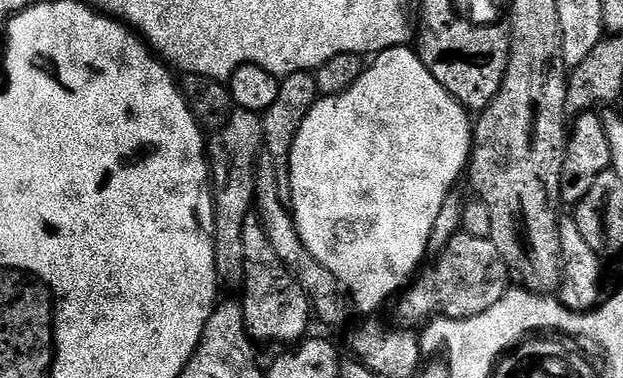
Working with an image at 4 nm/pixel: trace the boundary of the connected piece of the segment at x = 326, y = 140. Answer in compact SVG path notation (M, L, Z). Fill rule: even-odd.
M404 45L381 51L374 56L372 63L375 64L372 67L370 64L364 70L357 85L353 85L353 89L340 95L329 95L317 100L313 109L305 117L297 133L297 141L293 141L293 149L289 156L291 162L289 206L295 216L297 229L301 233L301 241L305 241L305 249L309 249L309 253L313 253L313 257L317 257L317 261L321 261L321 265L325 265L325 269L329 269L329 273L337 277L337 281L349 296L354 310L356 307L363 315L371 315L374 311L381 310L386 305L387 299L394 300L412 282L416 272L424 266L429 255L430 235L437 222L437 215L445 204L447 195L456 186L454 183L462 175L464 178L471 162L473 146L473 119L467 108L462 107L446 89L439 86L437 77L429 73L429 69L419 60L418 54L410 46Z

